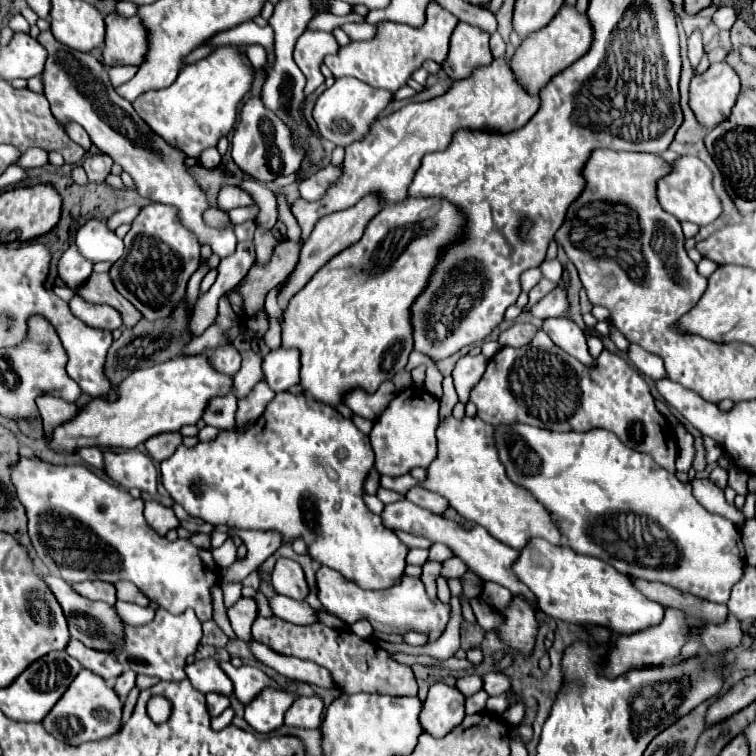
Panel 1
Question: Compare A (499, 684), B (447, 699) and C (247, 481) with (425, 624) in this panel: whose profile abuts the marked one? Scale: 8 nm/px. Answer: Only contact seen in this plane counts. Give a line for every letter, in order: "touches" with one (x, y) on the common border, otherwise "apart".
A: apart
B: apart
C: touches (357, 582)

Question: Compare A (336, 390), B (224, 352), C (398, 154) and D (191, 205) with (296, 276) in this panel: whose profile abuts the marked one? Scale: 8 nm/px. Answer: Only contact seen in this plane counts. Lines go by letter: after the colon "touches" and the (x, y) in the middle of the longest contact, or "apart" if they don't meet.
A: touches (335, 255)
B: apart
C: touches (342, 209)
D: apart

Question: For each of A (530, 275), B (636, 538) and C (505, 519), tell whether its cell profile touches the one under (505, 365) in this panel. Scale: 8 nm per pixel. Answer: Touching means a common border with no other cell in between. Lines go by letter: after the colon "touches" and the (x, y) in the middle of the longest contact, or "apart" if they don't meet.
A: apart
B: touches (586, 431)
C: touches (485, 421)

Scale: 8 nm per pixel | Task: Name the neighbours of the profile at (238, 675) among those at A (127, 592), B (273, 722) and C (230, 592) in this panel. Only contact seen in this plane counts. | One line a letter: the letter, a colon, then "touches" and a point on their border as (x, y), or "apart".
A: apart
B: touches (261, 692)
C: apart

